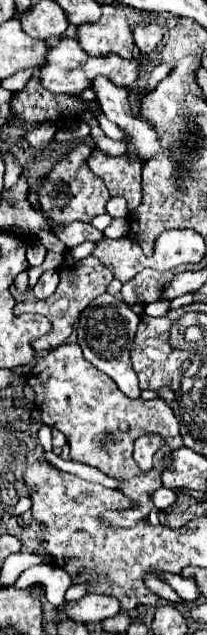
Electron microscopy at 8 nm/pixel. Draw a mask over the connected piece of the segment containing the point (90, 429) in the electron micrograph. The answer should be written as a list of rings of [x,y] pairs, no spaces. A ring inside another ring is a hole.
[[[77,342],[61,344],[59,348],[47,352],[27,376],[27,384],[35,390],[35,404],[41,412],[41,420],[57,430],[61,430],[69,442],[69,458],[99,468],[103,474],[119,482],[119,492],[125,494],[135,506],[120,513],[102,513],[103,523],[108,526],[130,528],[137,526],[153,506],[153,492],[161,488],[161,474],[167,470],[165,456],[173,450],[183,448],[183,438],[179,432],[179,420],[173,410],[155,396],[153,400],[127,398],[117,384],[97,370],[91,362],[85,362],[81,346]],[[161,432],[167,446],[161,456],[155,454],[155,466],[151,472],[141,472],[133,460],[133,442],[141,434]]]

